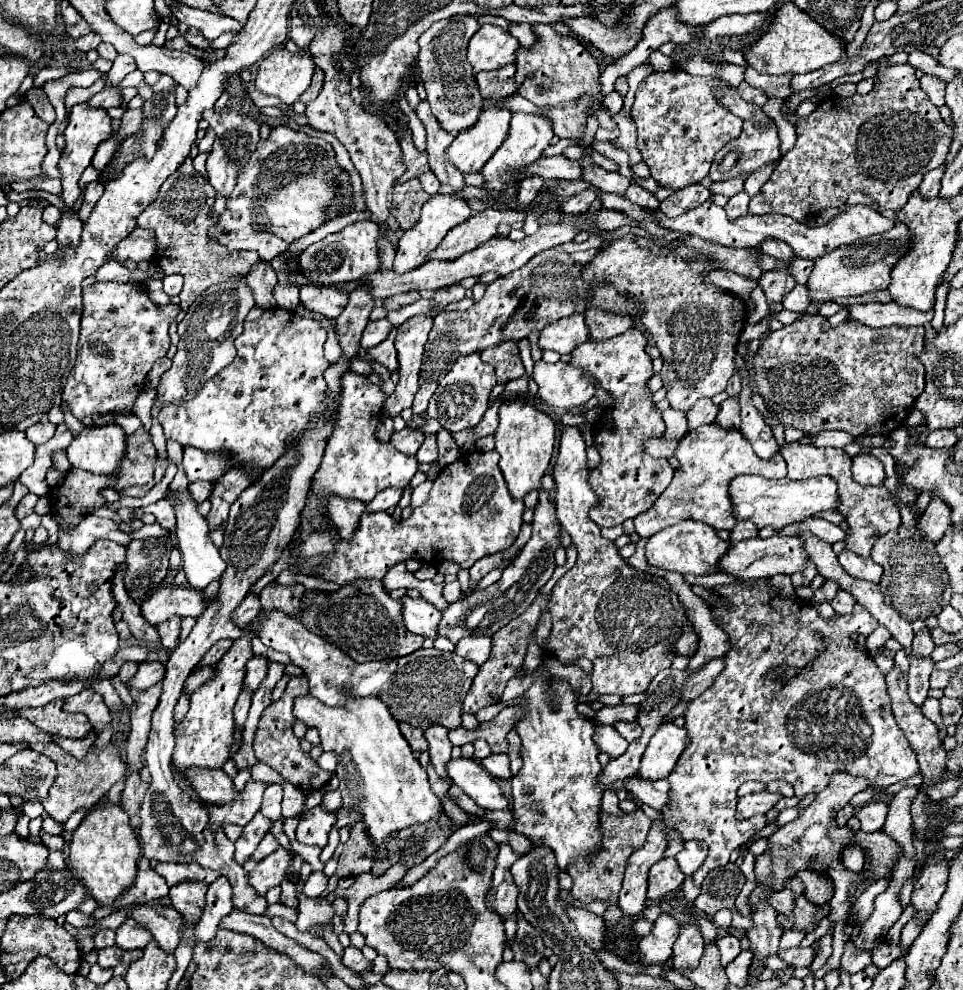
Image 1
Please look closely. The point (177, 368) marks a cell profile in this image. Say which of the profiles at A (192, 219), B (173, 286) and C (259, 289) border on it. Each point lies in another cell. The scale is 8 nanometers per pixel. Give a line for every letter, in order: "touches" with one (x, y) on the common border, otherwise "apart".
A: touches (212, 285)
B: apart
C: touches (250, 290)

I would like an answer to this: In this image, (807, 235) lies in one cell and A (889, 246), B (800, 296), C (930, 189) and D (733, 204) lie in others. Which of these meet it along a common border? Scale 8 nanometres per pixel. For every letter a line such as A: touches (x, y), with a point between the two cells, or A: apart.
A: touches (862, 237)
B: apart
C: apart
D: touches (732, 219)

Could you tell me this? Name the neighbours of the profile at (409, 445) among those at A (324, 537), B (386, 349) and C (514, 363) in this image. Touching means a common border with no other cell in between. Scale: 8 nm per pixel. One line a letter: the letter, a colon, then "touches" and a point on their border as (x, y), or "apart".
A: touches (400, 451)
B: apart
C: apart

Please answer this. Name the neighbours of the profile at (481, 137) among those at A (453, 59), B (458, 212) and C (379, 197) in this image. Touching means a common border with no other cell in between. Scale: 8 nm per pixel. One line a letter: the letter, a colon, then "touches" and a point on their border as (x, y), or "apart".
A: touches (473, 124)
B: apart
C: apart

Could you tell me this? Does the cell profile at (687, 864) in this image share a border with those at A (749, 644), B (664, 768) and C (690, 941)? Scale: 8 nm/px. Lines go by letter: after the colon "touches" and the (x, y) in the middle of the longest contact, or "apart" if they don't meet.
A: touches (707, 851)
B: apart
C: apart

